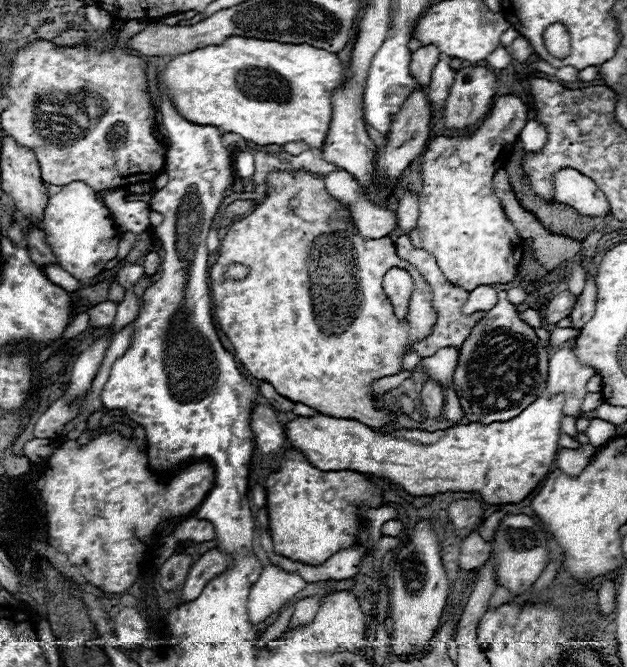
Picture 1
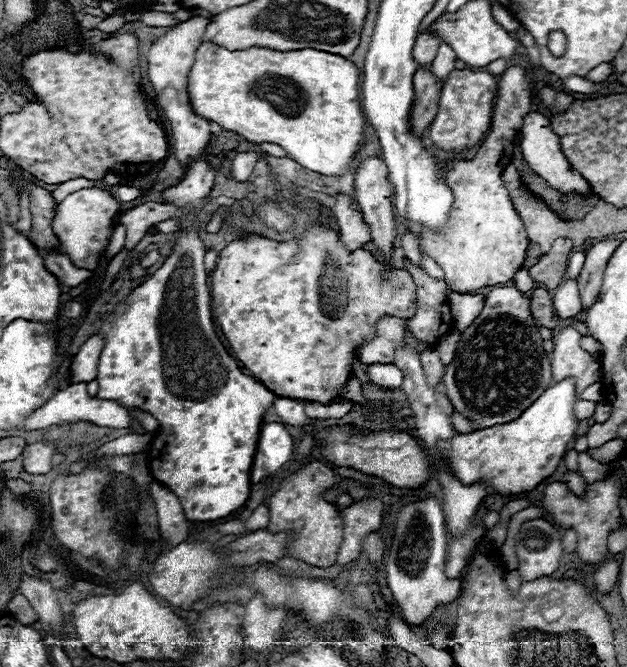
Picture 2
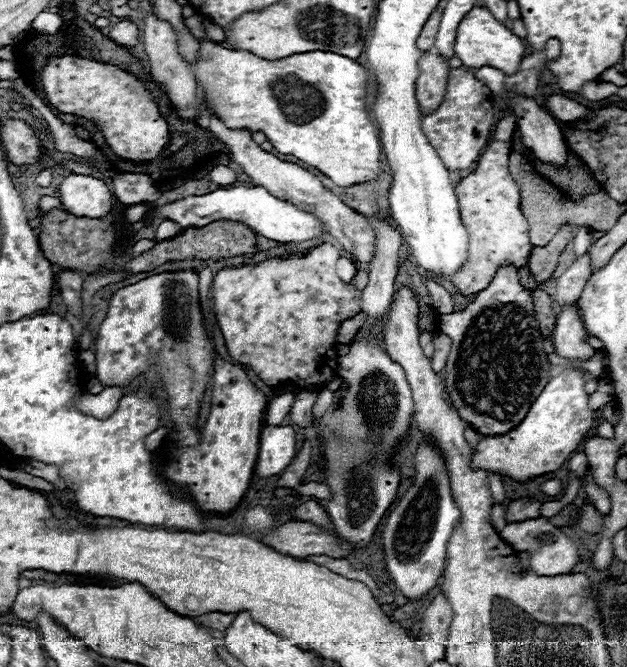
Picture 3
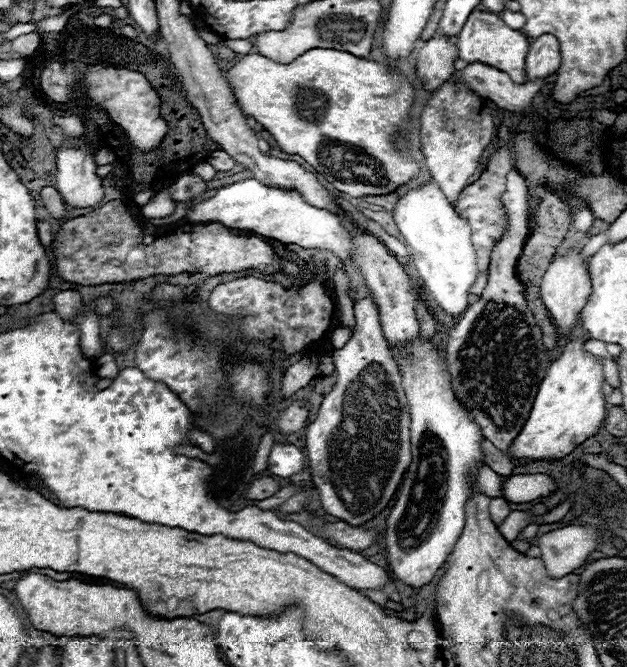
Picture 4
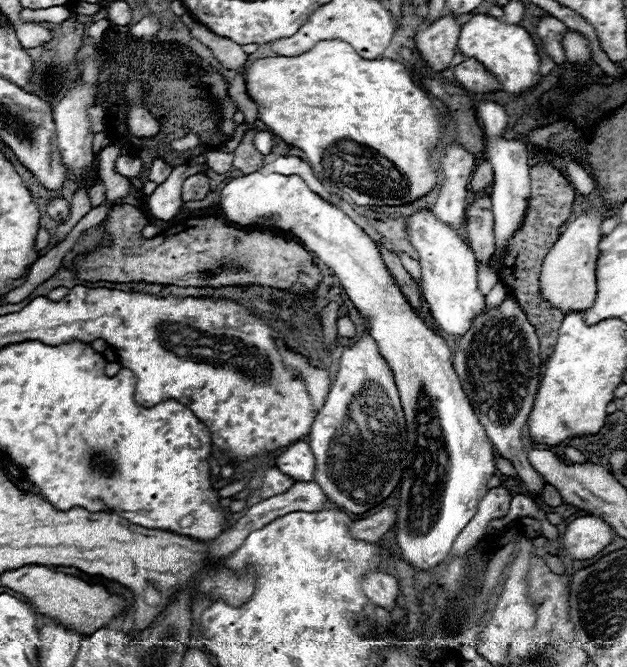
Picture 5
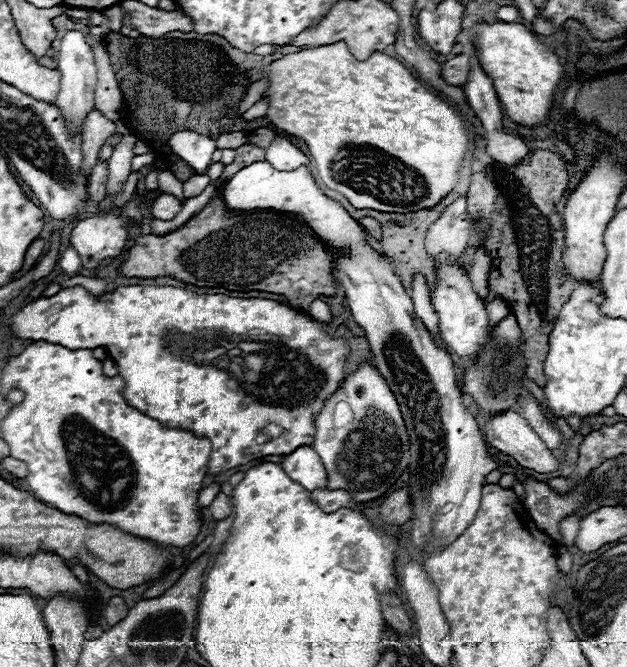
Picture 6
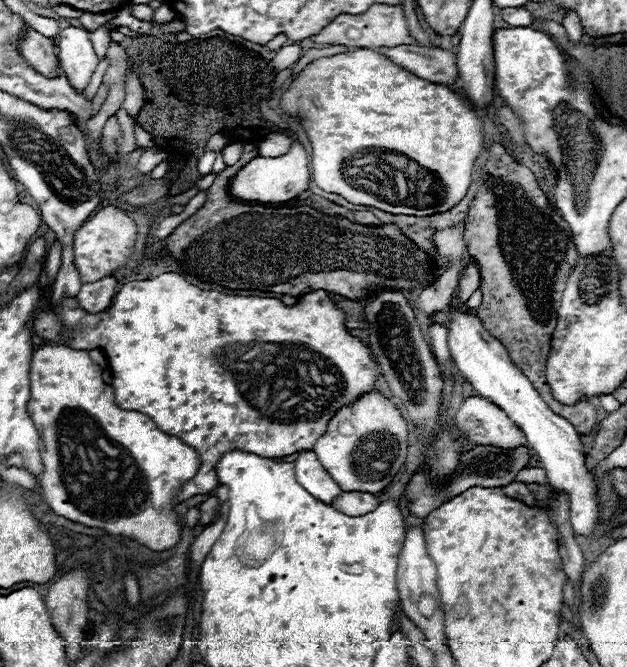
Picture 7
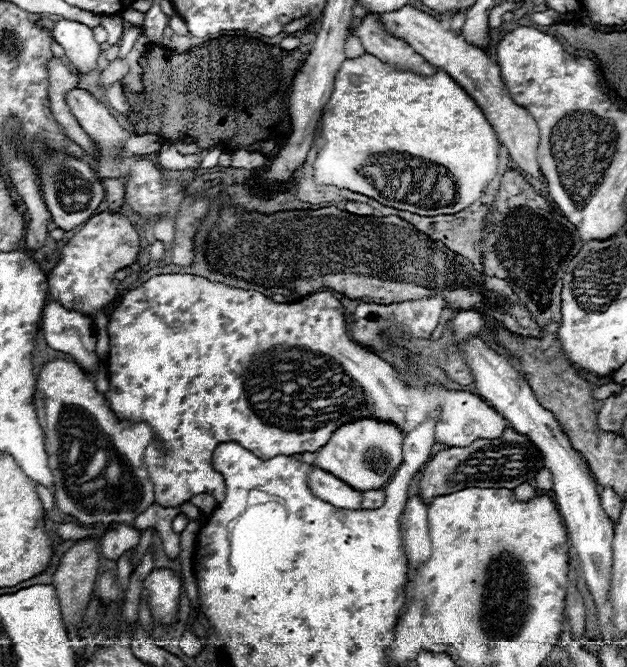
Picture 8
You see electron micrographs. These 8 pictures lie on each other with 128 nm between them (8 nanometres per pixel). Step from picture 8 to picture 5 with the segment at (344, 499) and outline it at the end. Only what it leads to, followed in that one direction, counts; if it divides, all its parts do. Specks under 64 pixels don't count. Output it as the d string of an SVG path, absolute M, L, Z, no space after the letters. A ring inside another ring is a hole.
M296 442L288 446L276 458L276 466L296 482L312 482L316 470L316 458L306 442Z

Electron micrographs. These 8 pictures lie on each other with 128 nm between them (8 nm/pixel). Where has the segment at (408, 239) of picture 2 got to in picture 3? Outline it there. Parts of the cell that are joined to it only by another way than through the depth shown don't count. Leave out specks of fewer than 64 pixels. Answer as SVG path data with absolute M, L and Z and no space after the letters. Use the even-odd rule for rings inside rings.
M422 276L424 284L428 286L430 290L430 298L432 298L432 308L438 312L438 314L448 314L452 312L452 298L448 294L448 290L444 290L432 276Z

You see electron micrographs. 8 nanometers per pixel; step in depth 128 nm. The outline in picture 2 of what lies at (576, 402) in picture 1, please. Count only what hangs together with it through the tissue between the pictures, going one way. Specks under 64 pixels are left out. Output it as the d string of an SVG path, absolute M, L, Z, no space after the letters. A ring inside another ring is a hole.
M564 326L554 338L552 354L552 380L560 382L568 376L576 378L576 392L580 394L590 384L602 382L600 364L590 352L580 346L582 334L574 326Z

